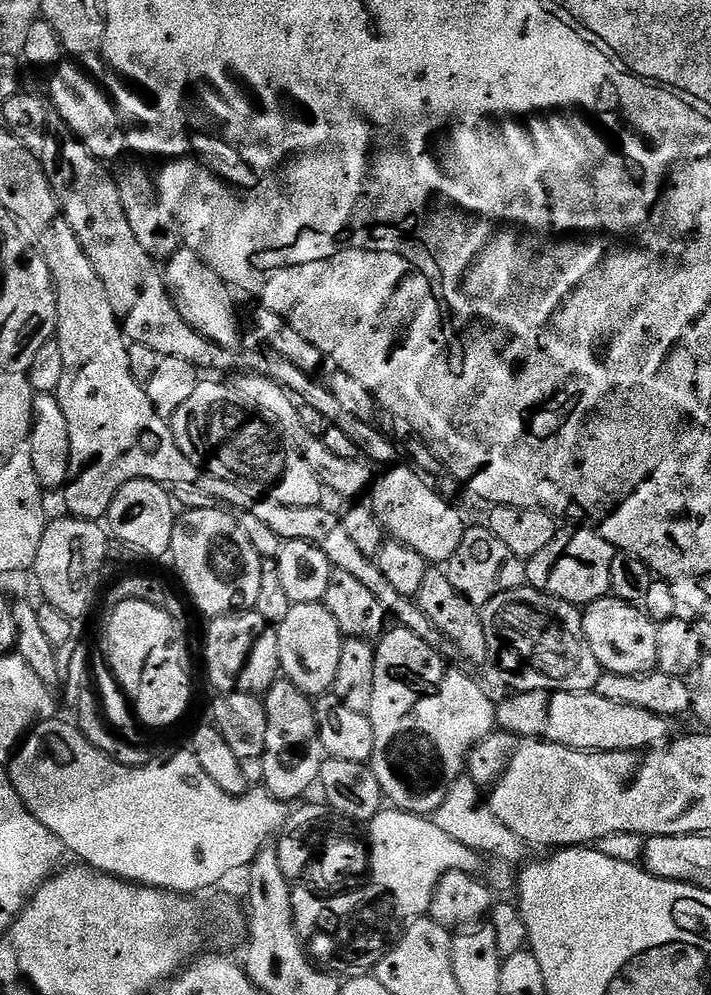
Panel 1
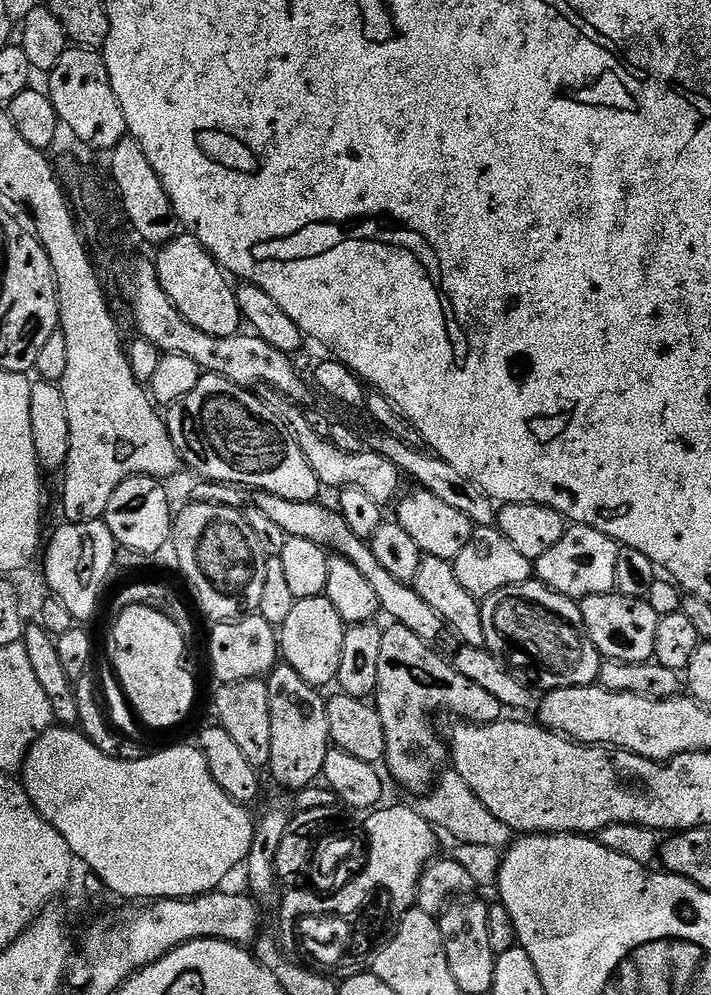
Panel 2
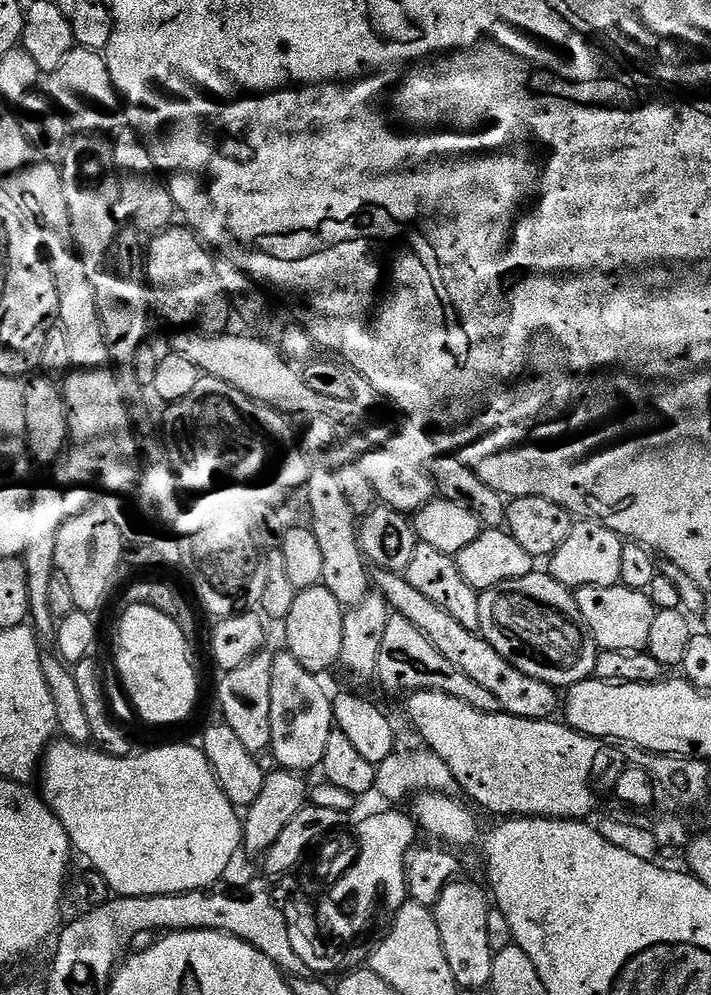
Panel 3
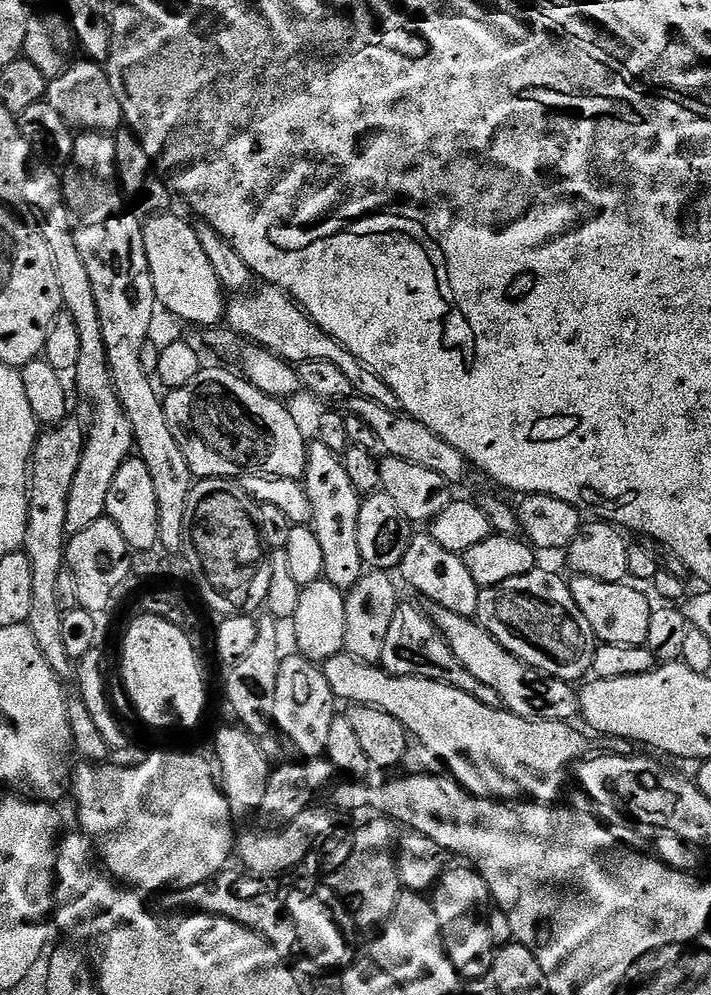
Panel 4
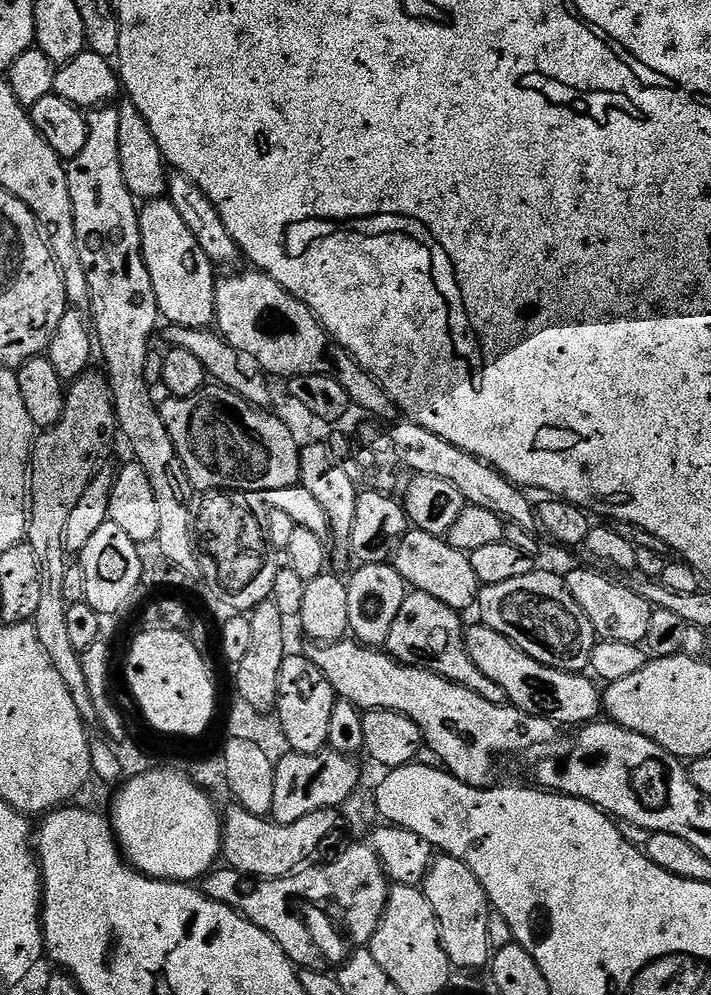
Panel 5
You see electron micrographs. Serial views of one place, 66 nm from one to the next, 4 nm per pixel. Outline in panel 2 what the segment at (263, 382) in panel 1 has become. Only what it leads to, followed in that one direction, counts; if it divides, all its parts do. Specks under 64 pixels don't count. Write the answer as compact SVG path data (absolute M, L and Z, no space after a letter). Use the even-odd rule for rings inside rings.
M260 386L258 395L266 407L271 408L281 420L287 423L289 432L298 442L306 462L310 462L310 470L314 470L314 474L319 478L321 485L328 487L329 484L333 490L339 490L353 484L366 490L366 494L370 494L370 498L374 498L374 502L378 502L381 506L388 506L392 499L395 501L401 495L400 480L402 480L402 474L398 470L398 466L394 466L392 460L387 460L386 457L371 450L361 450L359 452L338 450L332 444L331 439L324 437L323 440L320 437L321 433L312 425L311 419L307 415L304 417L296 409L299 407L289 403L278 390L274 390L270 386Z

